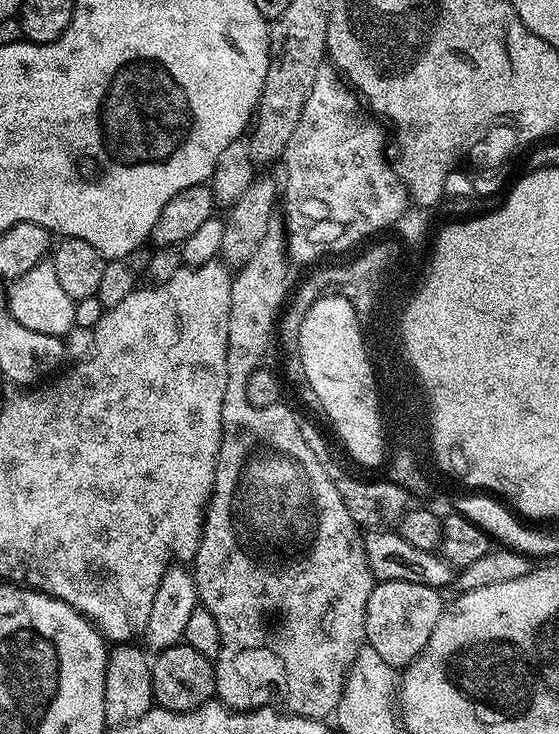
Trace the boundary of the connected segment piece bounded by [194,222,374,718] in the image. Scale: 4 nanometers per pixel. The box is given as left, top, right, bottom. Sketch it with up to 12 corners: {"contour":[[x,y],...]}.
{"contour":[[273,222],[232,281],[194,575],[216,696],[328,718],[365,643],[361,529],[281,402]]}

